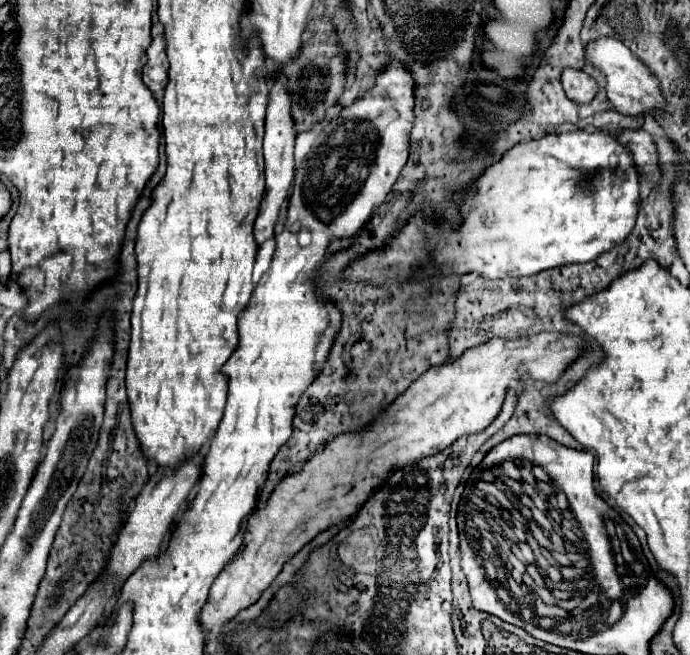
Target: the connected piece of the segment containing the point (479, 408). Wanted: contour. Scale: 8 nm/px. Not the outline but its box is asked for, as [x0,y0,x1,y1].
[199,332,589,628]

